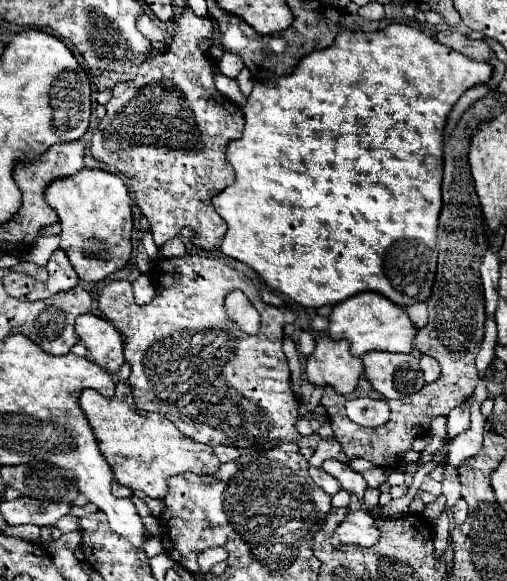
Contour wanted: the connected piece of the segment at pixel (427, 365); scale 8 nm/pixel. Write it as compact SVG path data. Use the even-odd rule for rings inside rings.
M420 355L420 367L422 367L422 373L424 373L424 379L426 383L432 383L438 379L440 375L440 365L436 359L428 357L428 355Z

